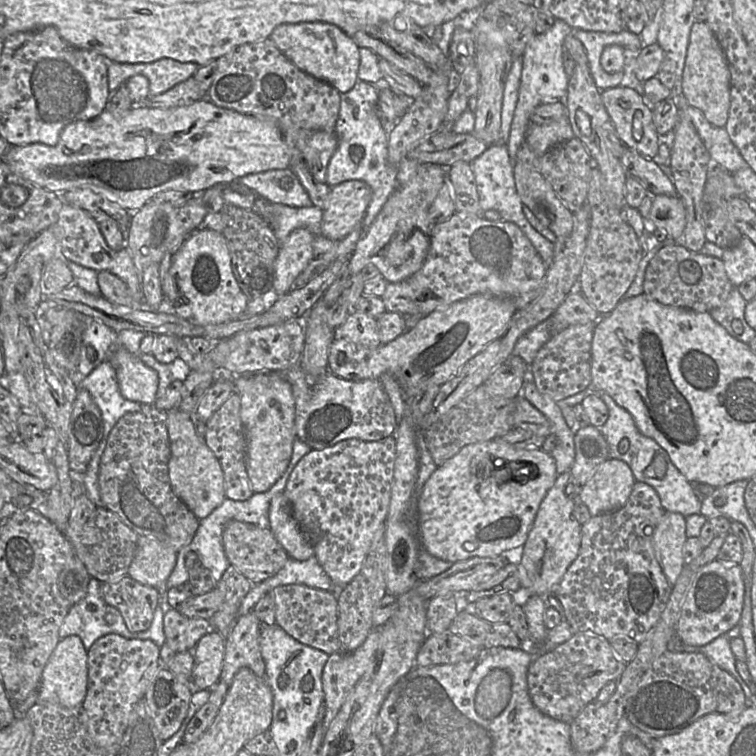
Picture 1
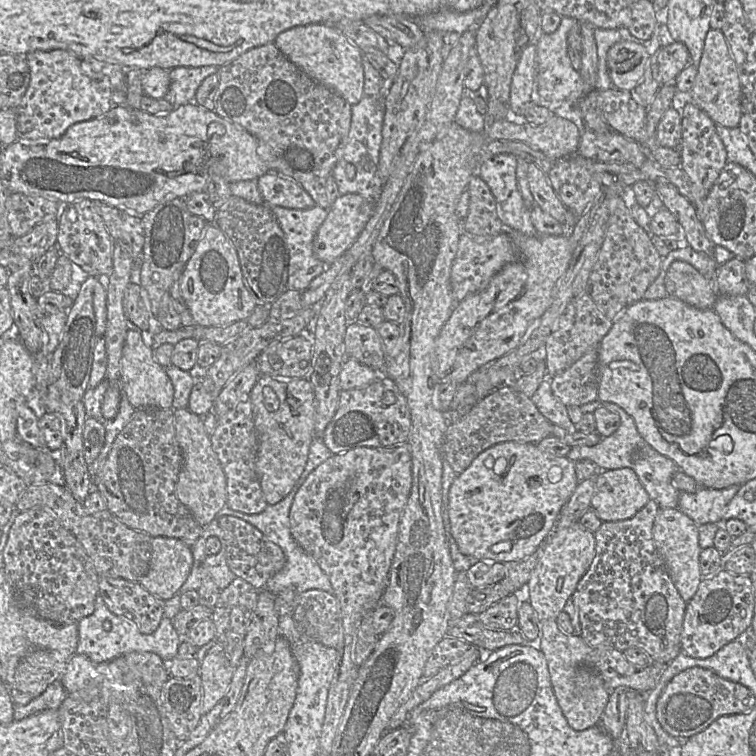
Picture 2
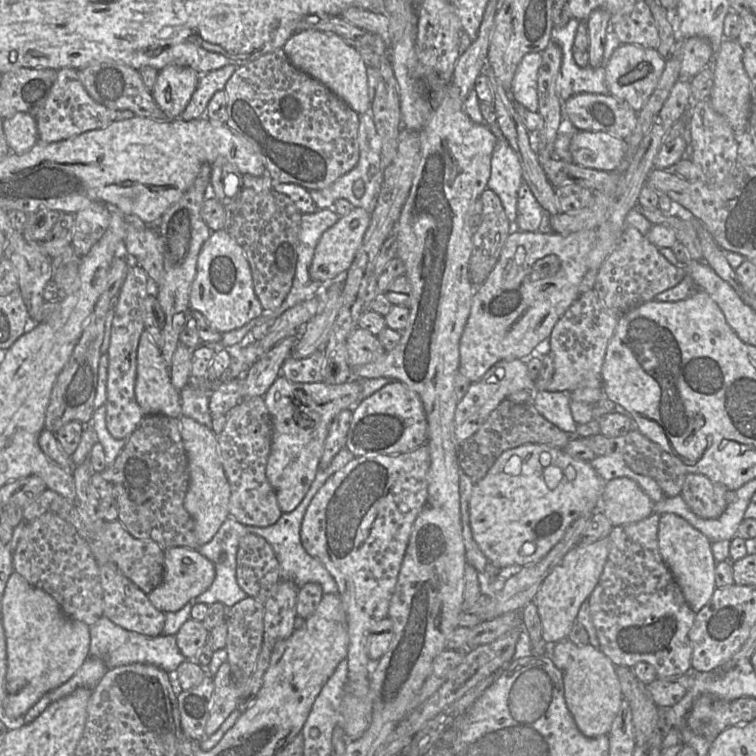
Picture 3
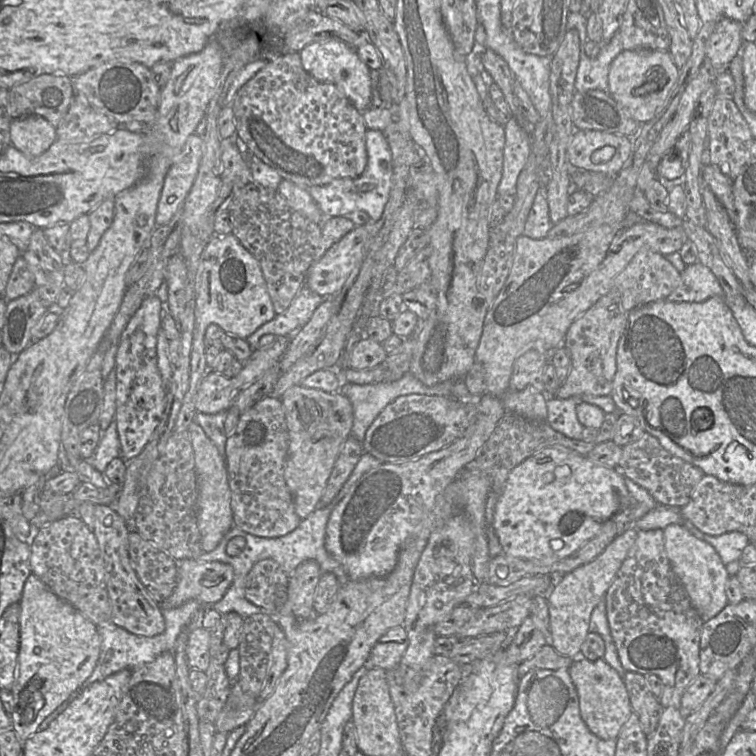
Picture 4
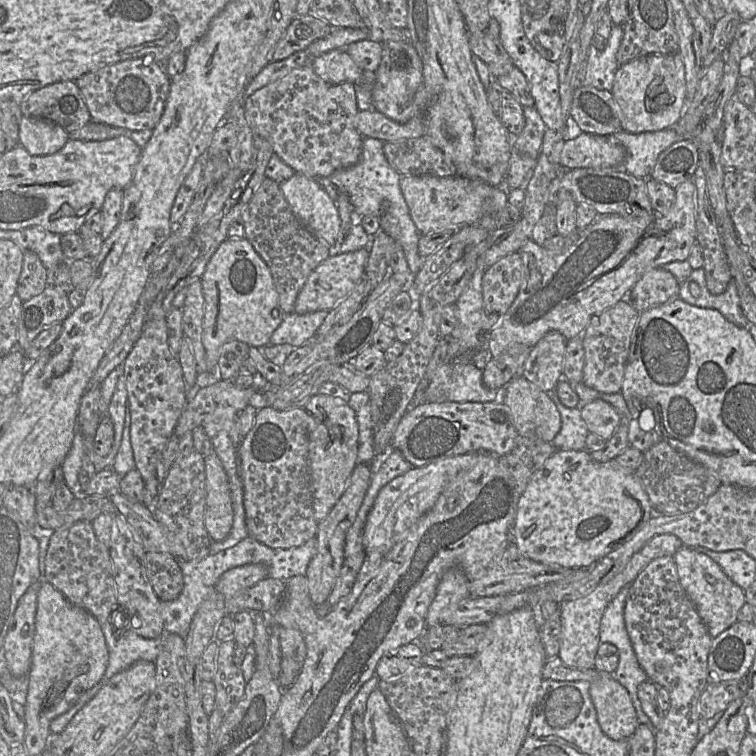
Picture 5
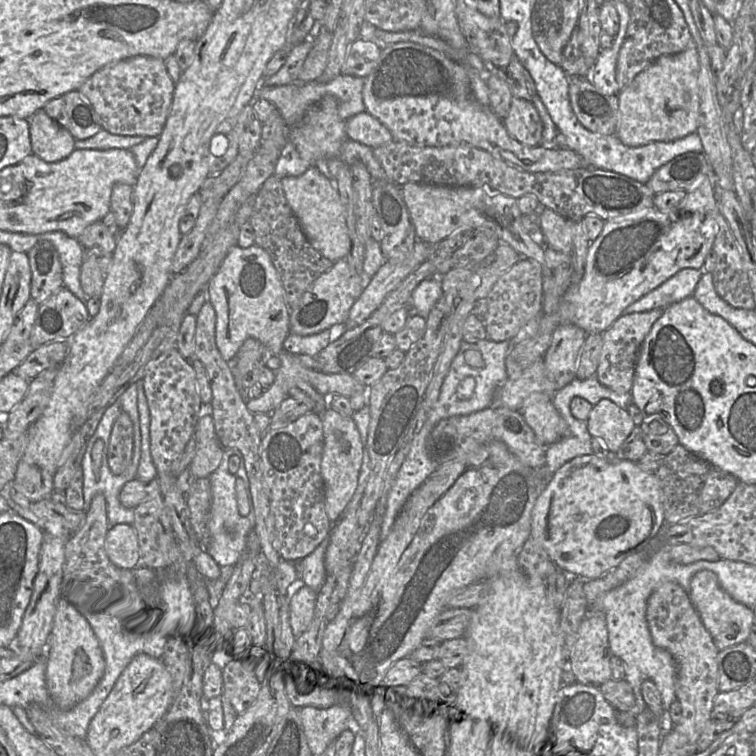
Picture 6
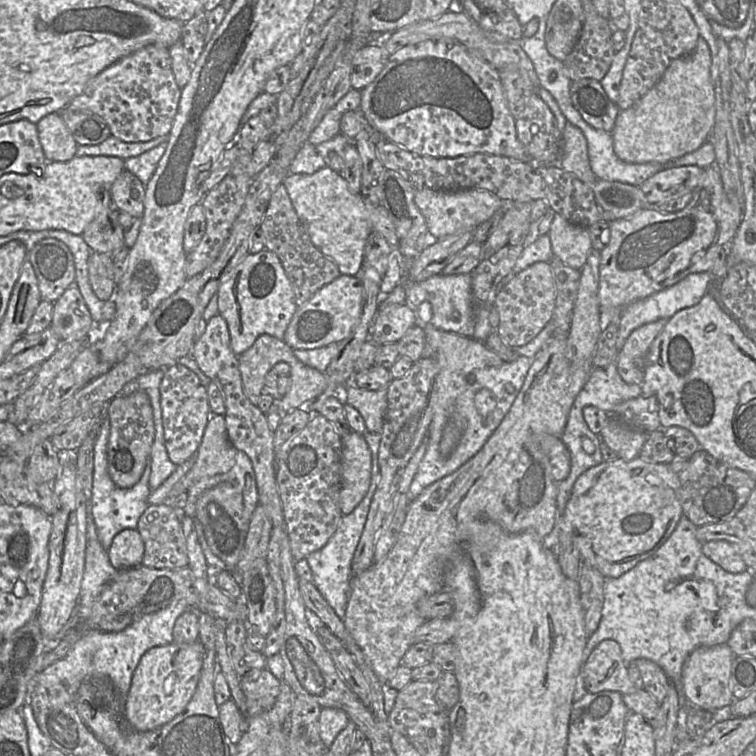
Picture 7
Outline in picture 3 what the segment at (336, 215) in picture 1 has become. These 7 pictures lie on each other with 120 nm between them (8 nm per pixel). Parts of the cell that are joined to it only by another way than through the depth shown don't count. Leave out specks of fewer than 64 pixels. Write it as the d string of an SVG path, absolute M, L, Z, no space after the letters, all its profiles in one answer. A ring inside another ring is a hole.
M355 207L348 215L341 216L339 220L321 236L315 248L309 269L310 277L316 281L326 282L340 275L344 275L351 266L363 242L369 224L370 213L361 207Z

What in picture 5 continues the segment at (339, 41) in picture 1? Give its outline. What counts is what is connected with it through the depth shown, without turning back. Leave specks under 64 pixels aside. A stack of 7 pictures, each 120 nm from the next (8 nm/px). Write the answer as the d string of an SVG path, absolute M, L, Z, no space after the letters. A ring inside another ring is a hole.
M334 49L311 58L309 66L328 84L352 83L357 85L363 71L356 65L345 49Z

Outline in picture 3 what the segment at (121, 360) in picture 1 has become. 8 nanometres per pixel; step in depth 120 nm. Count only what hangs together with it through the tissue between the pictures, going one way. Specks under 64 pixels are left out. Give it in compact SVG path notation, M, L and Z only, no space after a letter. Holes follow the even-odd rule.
M146 331L142 333L138 345L135 395L145 414L162 414L178 419L183 415L179 391L172 384L169 368L161 350Z

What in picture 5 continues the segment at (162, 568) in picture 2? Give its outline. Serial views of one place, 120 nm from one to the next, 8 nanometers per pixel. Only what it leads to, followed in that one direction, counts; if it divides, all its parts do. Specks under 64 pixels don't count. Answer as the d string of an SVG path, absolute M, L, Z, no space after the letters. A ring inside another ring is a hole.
M261 564L235 567L221 575L215 590L225 599L230 599L239 591L252 587L269 576L267 567Z

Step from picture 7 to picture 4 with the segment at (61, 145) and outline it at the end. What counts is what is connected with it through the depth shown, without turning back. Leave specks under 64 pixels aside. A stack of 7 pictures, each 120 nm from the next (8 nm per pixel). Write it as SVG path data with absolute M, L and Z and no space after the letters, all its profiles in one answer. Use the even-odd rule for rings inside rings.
M24 116L10 124L10 145L26 156L39 156L56 141L56 128L40 116Z

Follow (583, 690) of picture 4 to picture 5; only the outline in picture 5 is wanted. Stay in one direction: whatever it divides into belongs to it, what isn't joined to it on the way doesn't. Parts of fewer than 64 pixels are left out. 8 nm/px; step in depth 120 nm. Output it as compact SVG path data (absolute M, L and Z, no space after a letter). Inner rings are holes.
M599 672L589 692L603 733L616 741L628 740L641 722L626 688L613 674Z

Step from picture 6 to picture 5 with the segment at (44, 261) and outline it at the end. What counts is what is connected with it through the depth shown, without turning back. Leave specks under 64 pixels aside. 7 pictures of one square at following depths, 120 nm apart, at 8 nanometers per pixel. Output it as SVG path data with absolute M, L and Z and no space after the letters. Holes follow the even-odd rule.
M24 250L23 266L18 279L16 296L23 302L42 293L50 284L50 274L39 256Z

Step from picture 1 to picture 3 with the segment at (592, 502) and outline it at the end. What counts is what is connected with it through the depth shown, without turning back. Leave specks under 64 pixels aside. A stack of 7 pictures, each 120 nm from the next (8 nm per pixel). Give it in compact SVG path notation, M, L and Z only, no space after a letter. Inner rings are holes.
M627 477L614 478L604 483L598 511L613 526L641 521L653 513L654 502L640 486Z

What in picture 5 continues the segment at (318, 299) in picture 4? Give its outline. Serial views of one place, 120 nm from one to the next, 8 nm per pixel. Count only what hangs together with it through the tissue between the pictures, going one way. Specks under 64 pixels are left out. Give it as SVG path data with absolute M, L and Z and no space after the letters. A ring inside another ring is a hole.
M320 310L306 314L295 312L287 314L273 332L270 343L275 346L288 344L295 348L304 345L315 336L317 329L327 316L327 312Z

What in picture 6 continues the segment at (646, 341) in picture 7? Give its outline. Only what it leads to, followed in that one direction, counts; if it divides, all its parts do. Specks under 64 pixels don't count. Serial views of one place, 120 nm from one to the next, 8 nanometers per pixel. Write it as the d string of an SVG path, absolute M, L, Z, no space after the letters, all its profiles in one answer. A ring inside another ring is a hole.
M653 309L646 312L623 313L607 330L601 333L602 350L595 377L603 386L617 393L631 391L641 345L663 312L664 309Z

